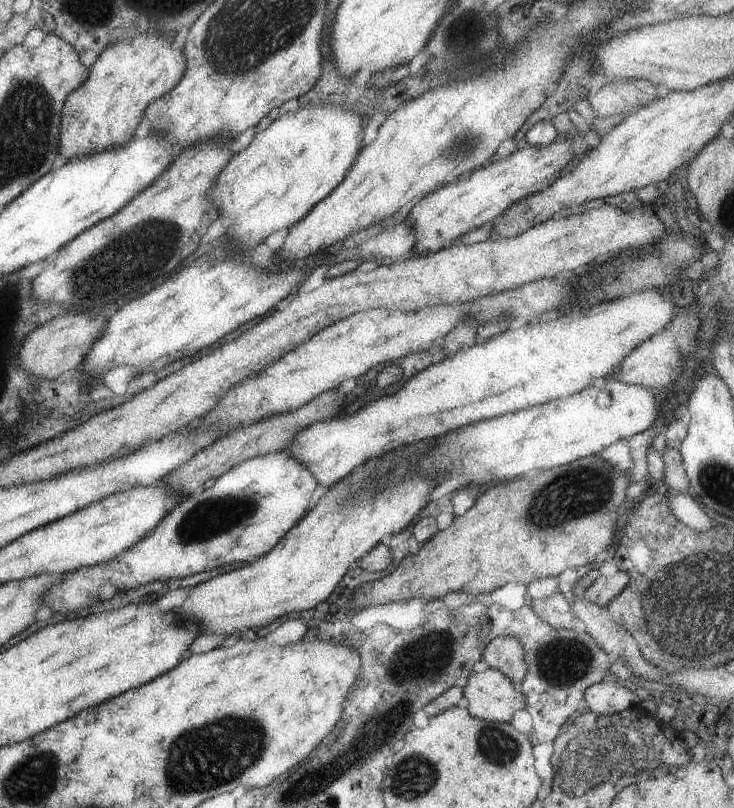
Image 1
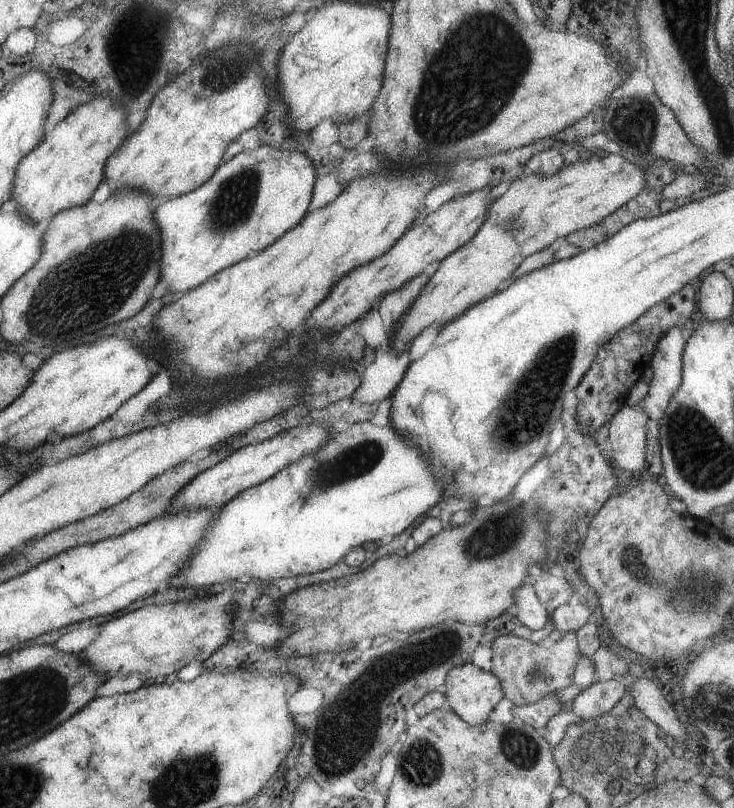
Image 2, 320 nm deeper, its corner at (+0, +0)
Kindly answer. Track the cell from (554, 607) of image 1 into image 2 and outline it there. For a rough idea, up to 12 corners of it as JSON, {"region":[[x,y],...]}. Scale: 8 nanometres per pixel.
{"region":[[531,585],[512,590],[511,616],[530,629],[549,620]]}

